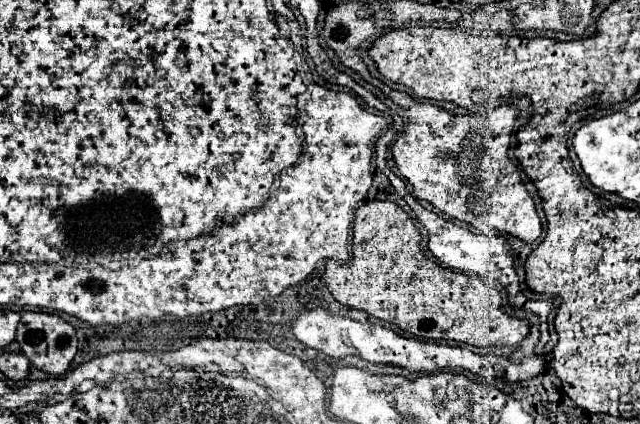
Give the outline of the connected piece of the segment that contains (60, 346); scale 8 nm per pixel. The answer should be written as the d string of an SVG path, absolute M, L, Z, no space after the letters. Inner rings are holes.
M38 311L22 313L22 319L20 319L18 331L16 331L16 341L20 343L20 351L30 359L32 365L36 365L38 369L42 369L54 377L68 371L68 367L76 355L76 347L78 347L76 331L70 323L66 323L58 315L38 313Z

